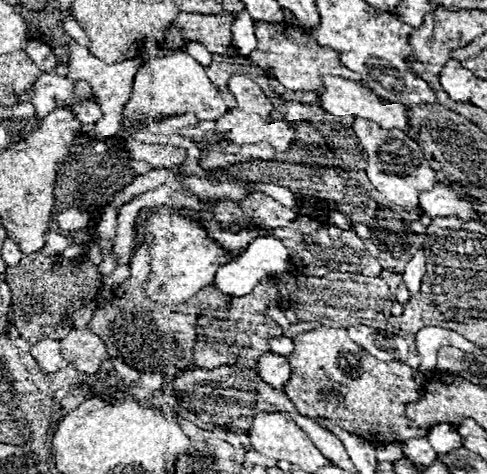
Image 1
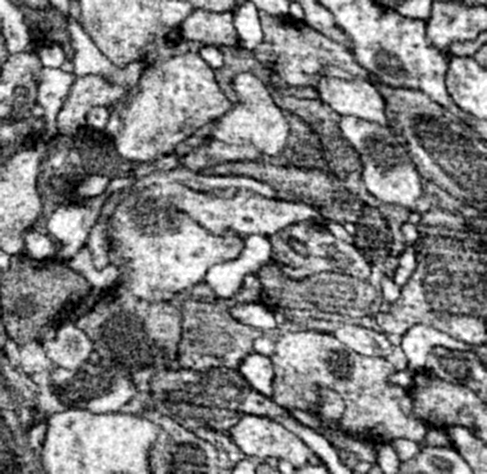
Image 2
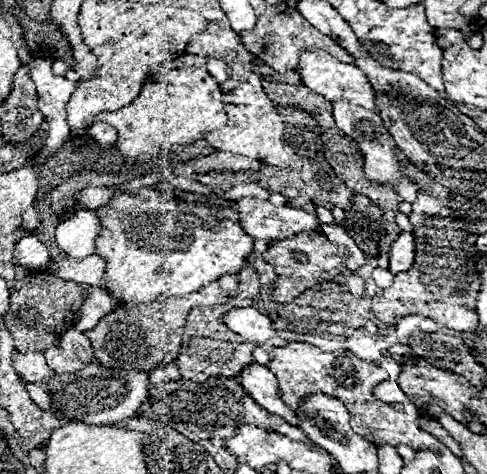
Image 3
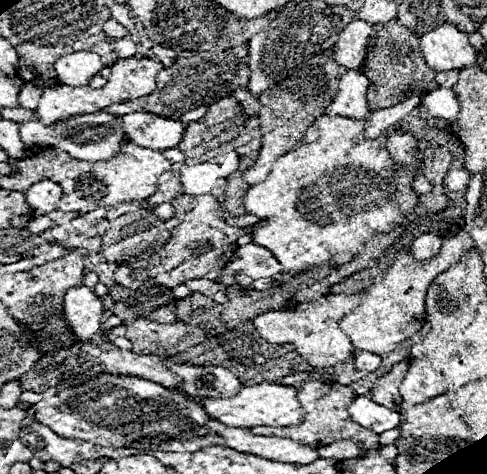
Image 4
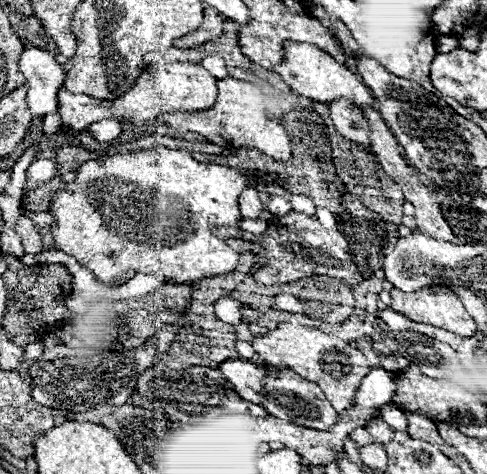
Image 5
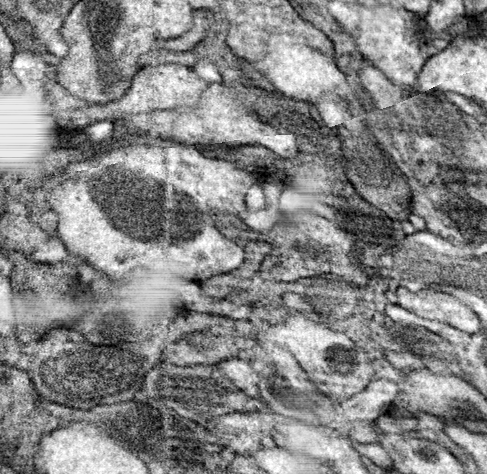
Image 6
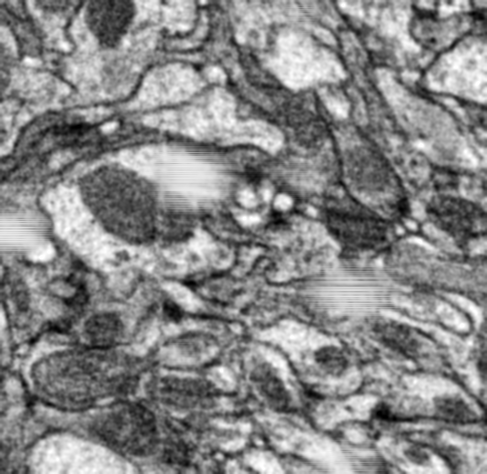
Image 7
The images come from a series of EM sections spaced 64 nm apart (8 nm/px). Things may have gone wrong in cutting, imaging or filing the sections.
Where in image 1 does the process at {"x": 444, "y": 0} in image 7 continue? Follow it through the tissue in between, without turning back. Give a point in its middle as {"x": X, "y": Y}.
{"x": 445, "y": 30}

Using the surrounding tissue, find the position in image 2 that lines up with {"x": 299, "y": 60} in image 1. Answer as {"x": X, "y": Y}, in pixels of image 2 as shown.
{"x": 308, "y": 58}

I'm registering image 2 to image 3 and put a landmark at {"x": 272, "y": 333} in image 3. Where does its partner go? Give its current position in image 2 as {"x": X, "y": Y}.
{"x": 267, "y": 323}

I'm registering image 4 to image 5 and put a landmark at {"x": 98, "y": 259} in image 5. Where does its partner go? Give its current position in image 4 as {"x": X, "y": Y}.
{"x": 362, "y": 133}

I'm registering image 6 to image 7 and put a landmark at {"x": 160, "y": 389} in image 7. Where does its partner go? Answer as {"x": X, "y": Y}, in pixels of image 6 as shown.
{"x": 167, "y": 387}

